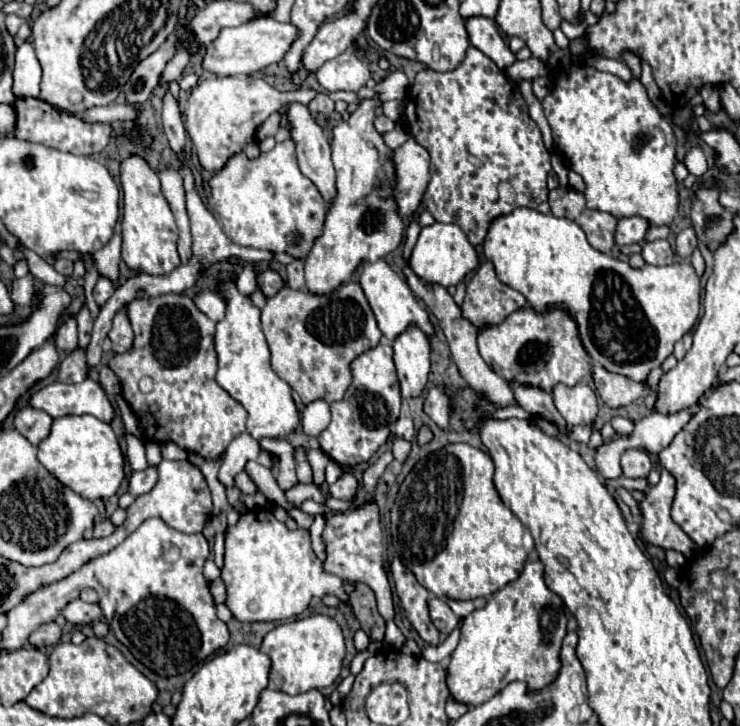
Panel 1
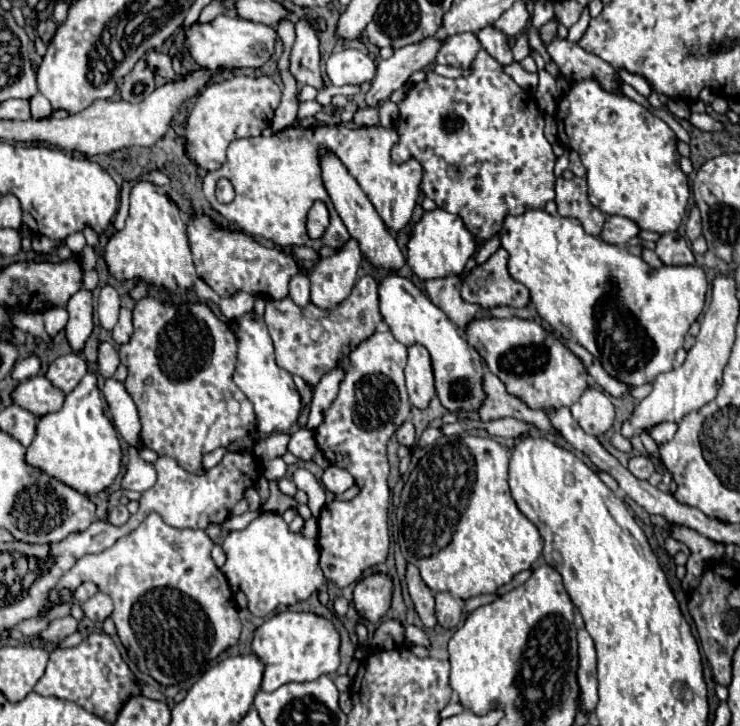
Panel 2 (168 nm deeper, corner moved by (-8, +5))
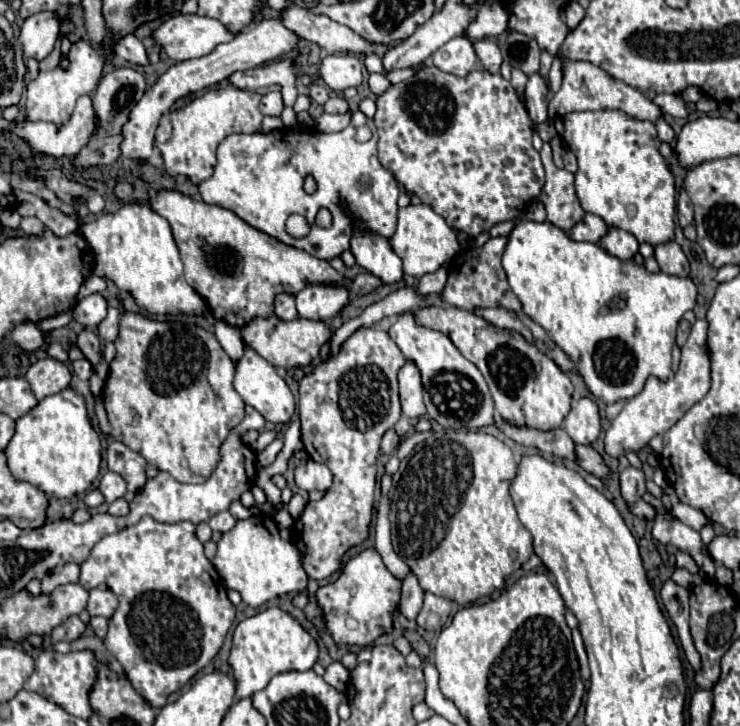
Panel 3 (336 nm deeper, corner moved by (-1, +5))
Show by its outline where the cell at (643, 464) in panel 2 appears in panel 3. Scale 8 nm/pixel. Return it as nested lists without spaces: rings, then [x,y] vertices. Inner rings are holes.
[[[634,466],[620,472],[620,492],[628,504],[638,502],[642,498],[642,494],[646,492],[644,472],[640,468],[634,468]]]

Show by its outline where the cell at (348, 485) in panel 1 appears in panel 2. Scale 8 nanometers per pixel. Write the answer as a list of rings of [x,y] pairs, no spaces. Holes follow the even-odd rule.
[[[327,466],[323,470],[323,474],[321,474],[321,484],[325,484],[325,490],[329,490],[331,494],[341,494],[349,486],[353,486],[355,480],[343,468],[339,468],[339,466]]]

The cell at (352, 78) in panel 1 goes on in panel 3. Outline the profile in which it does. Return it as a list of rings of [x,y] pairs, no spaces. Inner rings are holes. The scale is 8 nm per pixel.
[[[330,54],[320,64],[320,76],[334,92],[342,92],[350,86],[360,86],[362,70],[362,60],[352,54]]]

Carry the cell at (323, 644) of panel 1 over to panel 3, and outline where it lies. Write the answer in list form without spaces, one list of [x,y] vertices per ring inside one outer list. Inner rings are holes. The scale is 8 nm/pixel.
[[[266,608],[236,626],[228,662],[236,680],[236,700],[240,700],[250,698],[254,692],[266,688],[276,674],[312,670],[318,662],[318,644],[294,616],[280,608]]]

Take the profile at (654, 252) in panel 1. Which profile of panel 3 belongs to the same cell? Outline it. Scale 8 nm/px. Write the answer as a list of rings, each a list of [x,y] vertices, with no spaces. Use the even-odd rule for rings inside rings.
[[[674,240],[658,244],[654,250],[654,256],[656,256],[662,272],[674,274],[674,276],[688,276],[690,262],[688,262],[686,254],[682,252],[680,244],[676,244]]]

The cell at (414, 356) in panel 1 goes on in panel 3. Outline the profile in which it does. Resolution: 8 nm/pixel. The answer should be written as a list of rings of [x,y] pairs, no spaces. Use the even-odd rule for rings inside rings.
[[[406,362],[400,372],[398,372],[398,384],[400,384],[400,402],[402,402],[402,412],[410,418],[420,418],[426,414],[426,406],[422,402],[424,388],[422,388],[422,378],[414,362]]]

